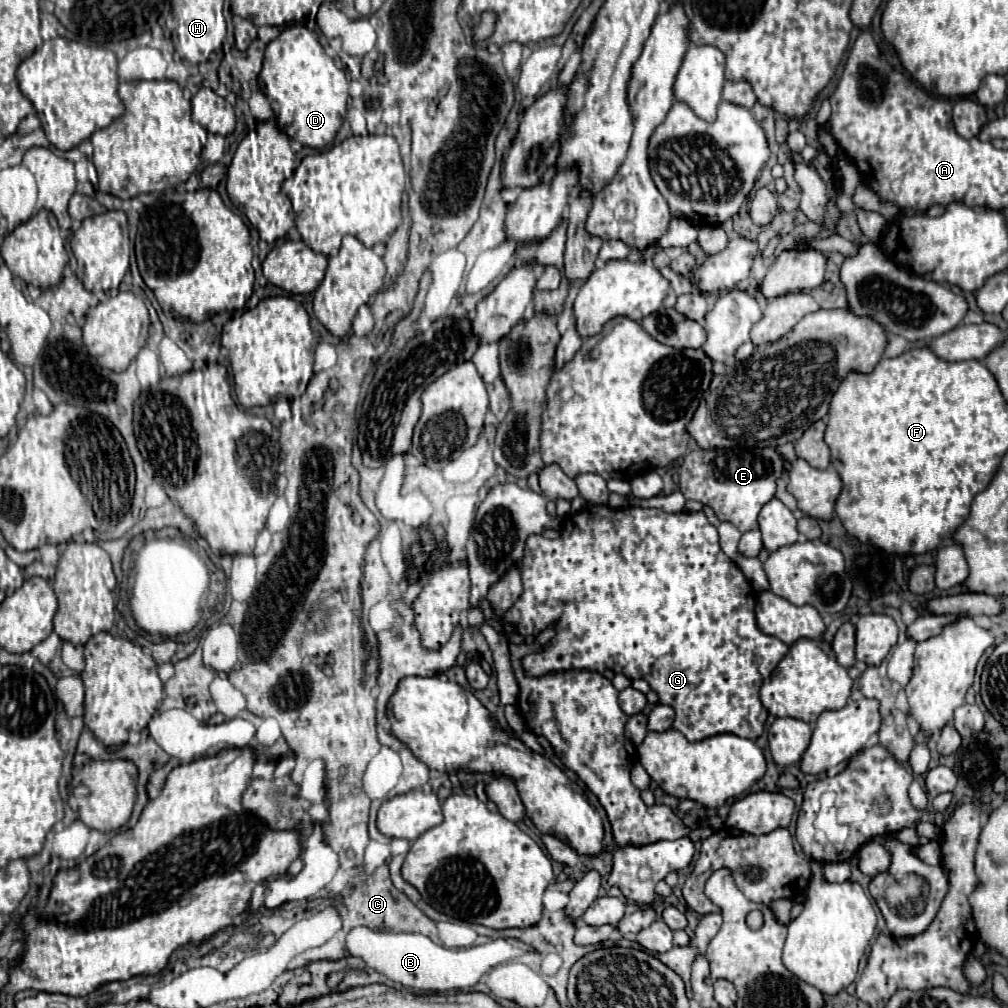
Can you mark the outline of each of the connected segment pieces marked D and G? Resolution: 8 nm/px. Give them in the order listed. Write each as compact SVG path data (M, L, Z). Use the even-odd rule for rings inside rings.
M289 26L265 48L263 70L258 77L271 102L279 128L293 140L309 148L325 148L335 140L337 130L345 118L345 106L349 100L349 82L333 58L323 50L317 40L317 32L305 26Z
M585 506L575 514L567 514L561 524L561 536L557 540L549 540L543 536L531 536L525 546L525 558L521 562L521 576L523 576L523 594L513 604L513 608L505 614L505 620L515 624L519 634L539 634L545 626L555 624L555 636L549 640L541 652L533 656L525 656L525 674L531 678L541 678L555 672L569 672L569 670L591 670L591 672L605 672L607 668L615 674L625 674L627 678L643 678L653 692L657 692L661 704L667 704L675 710L673 728L679 730L689 742L701 742L709 736L731 732L741 738L757 740L763 734L763 726L767 720L767 710L759 700L759 688L763 680L771 676L775 666L781 658L789 652L789 646L783 644L775 636L767 636L757 628L755 622L755 600L749 598L755 594L751 582L739 570L739 566L721 554L719 534L717 528L707 520L705 512L679 512L667 514L657 508L637 508L627 506L621 510L613 510L609 506Z

